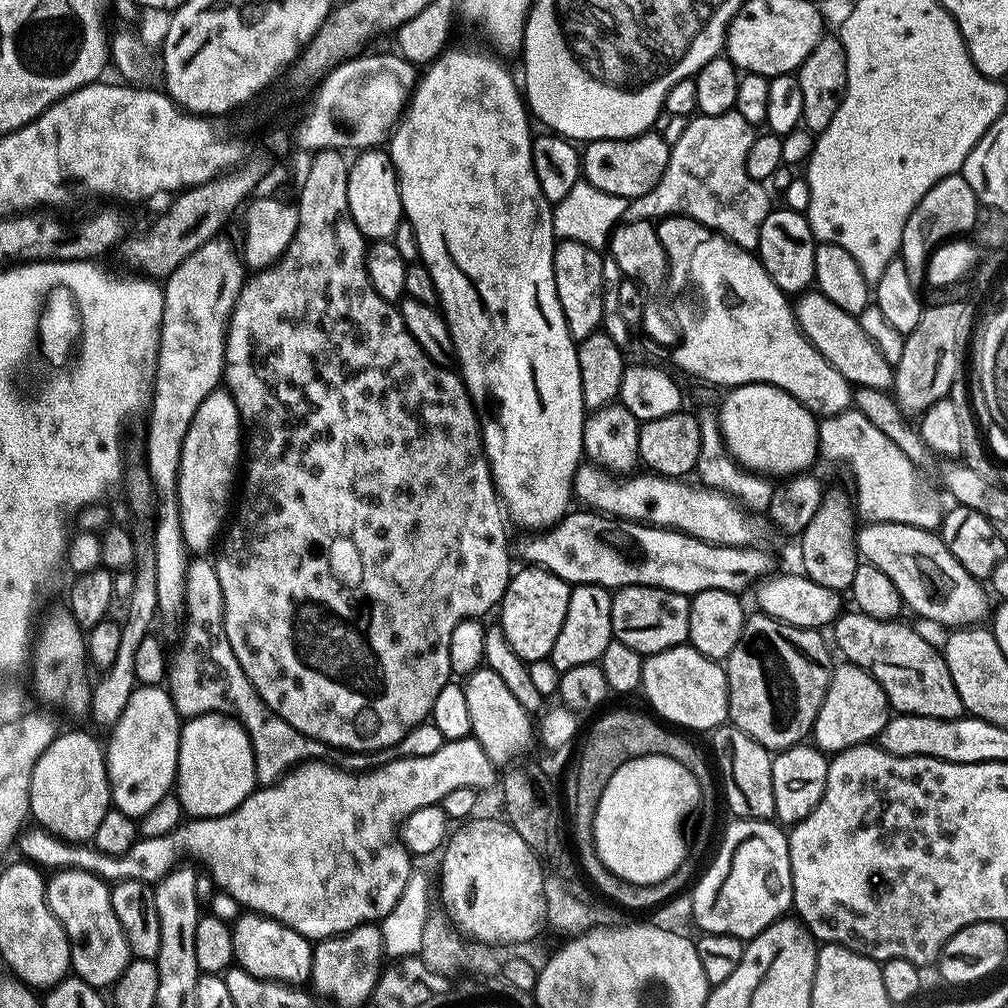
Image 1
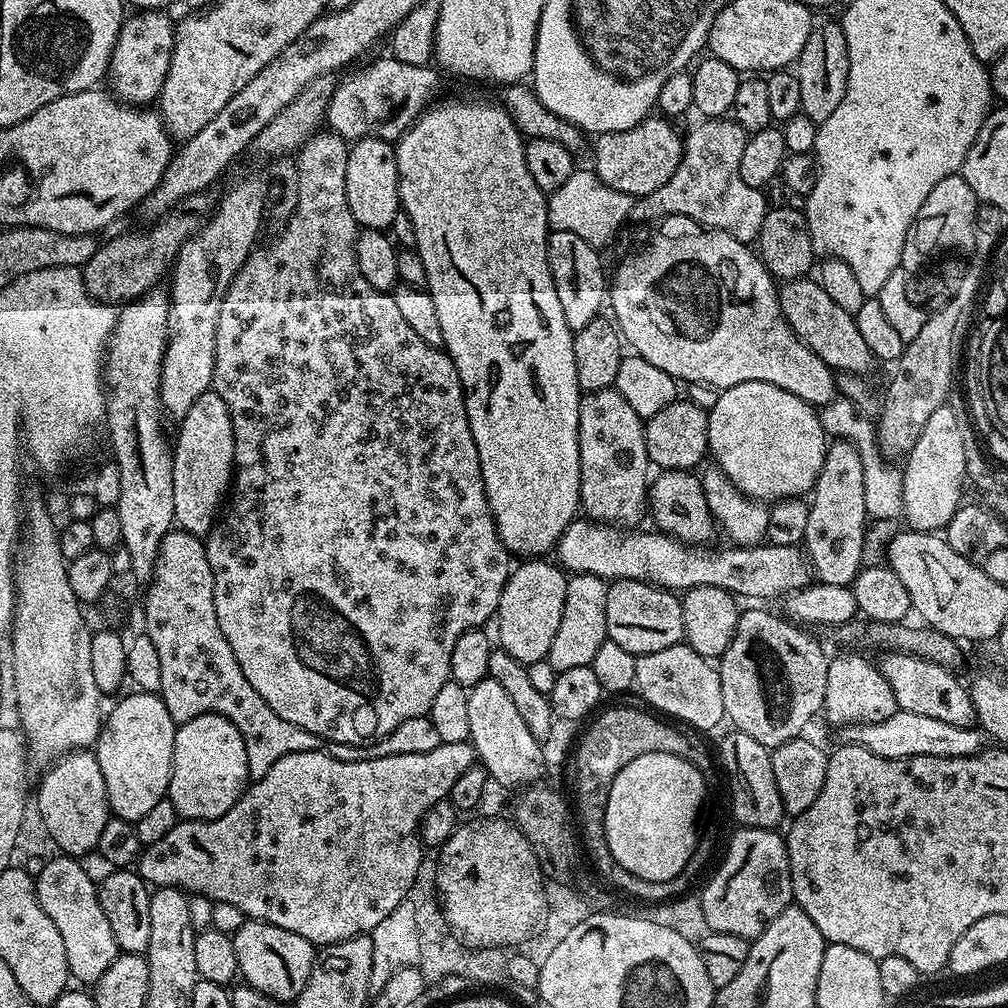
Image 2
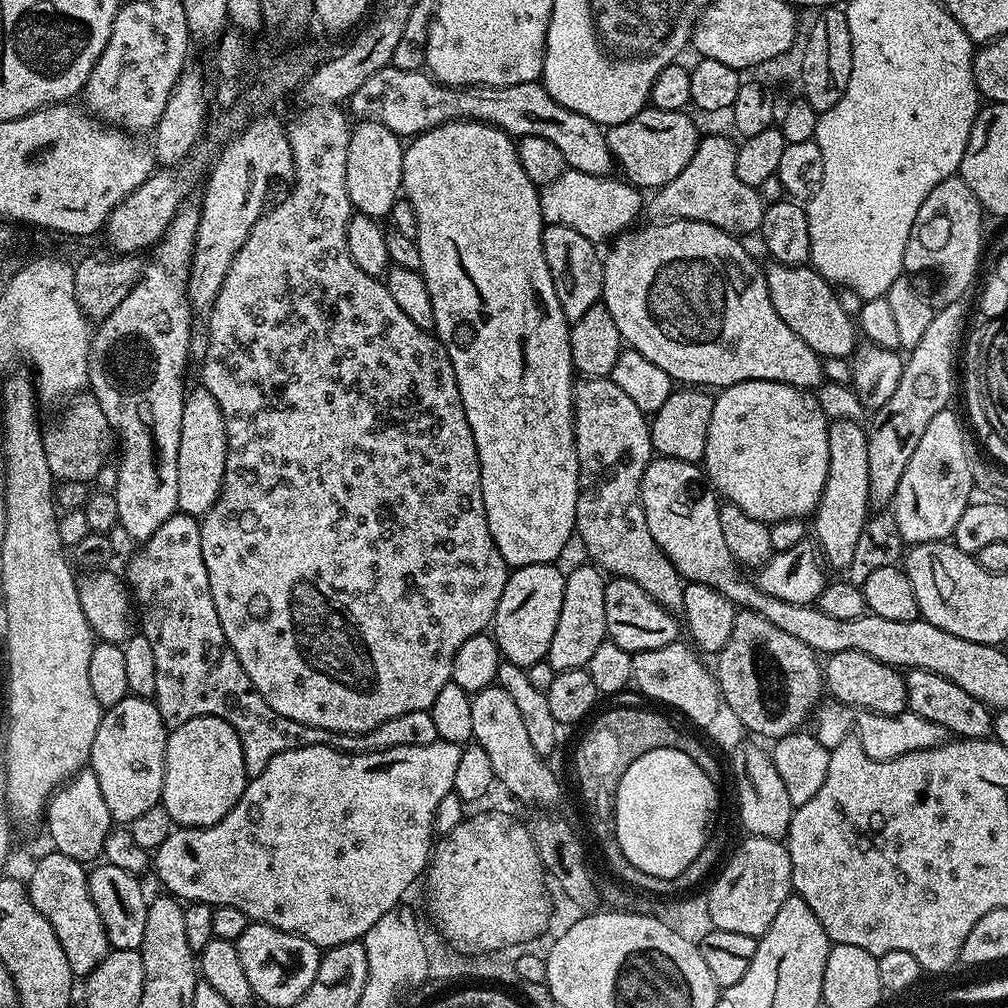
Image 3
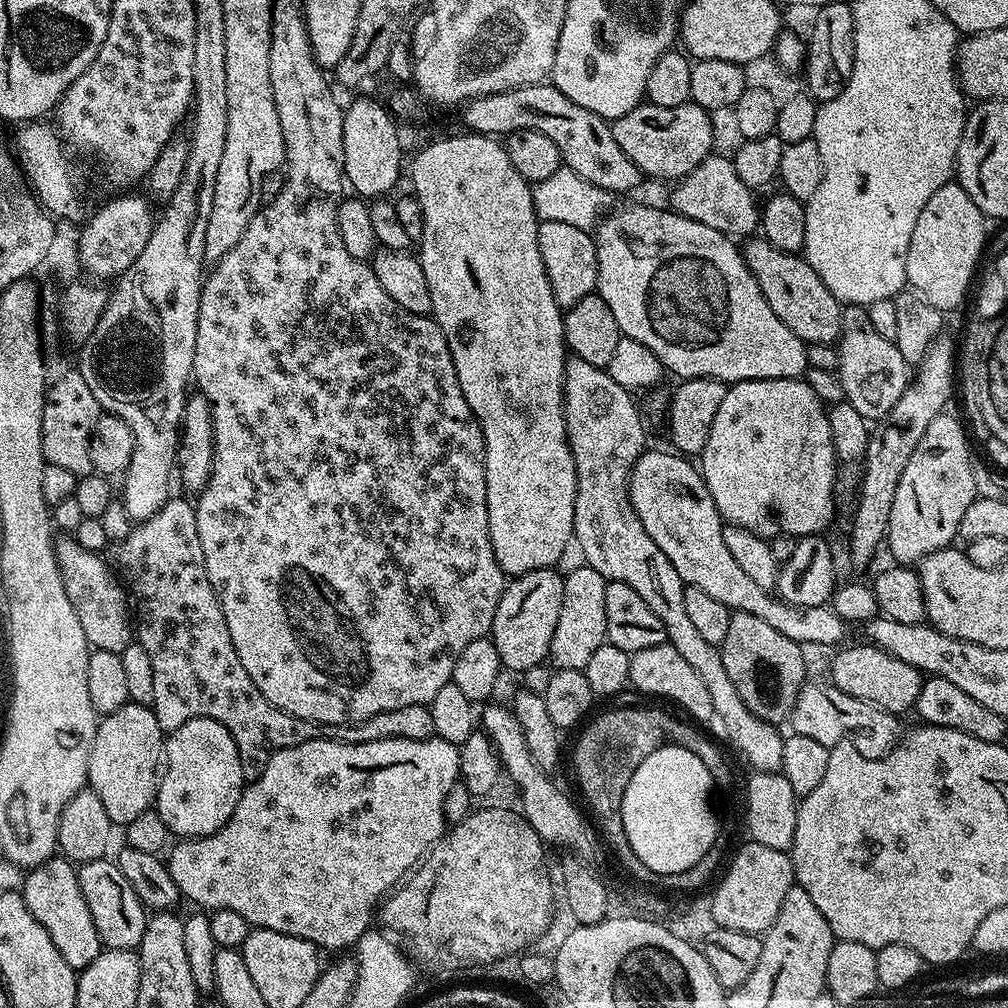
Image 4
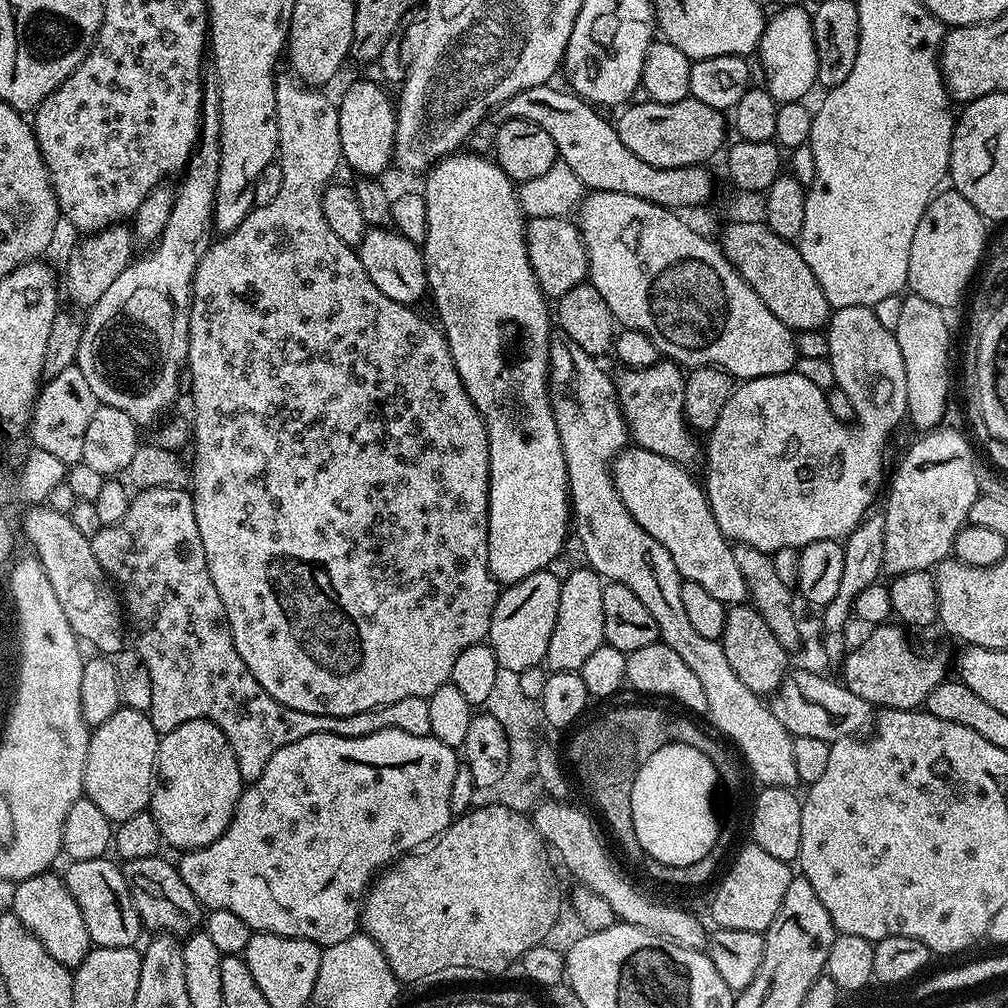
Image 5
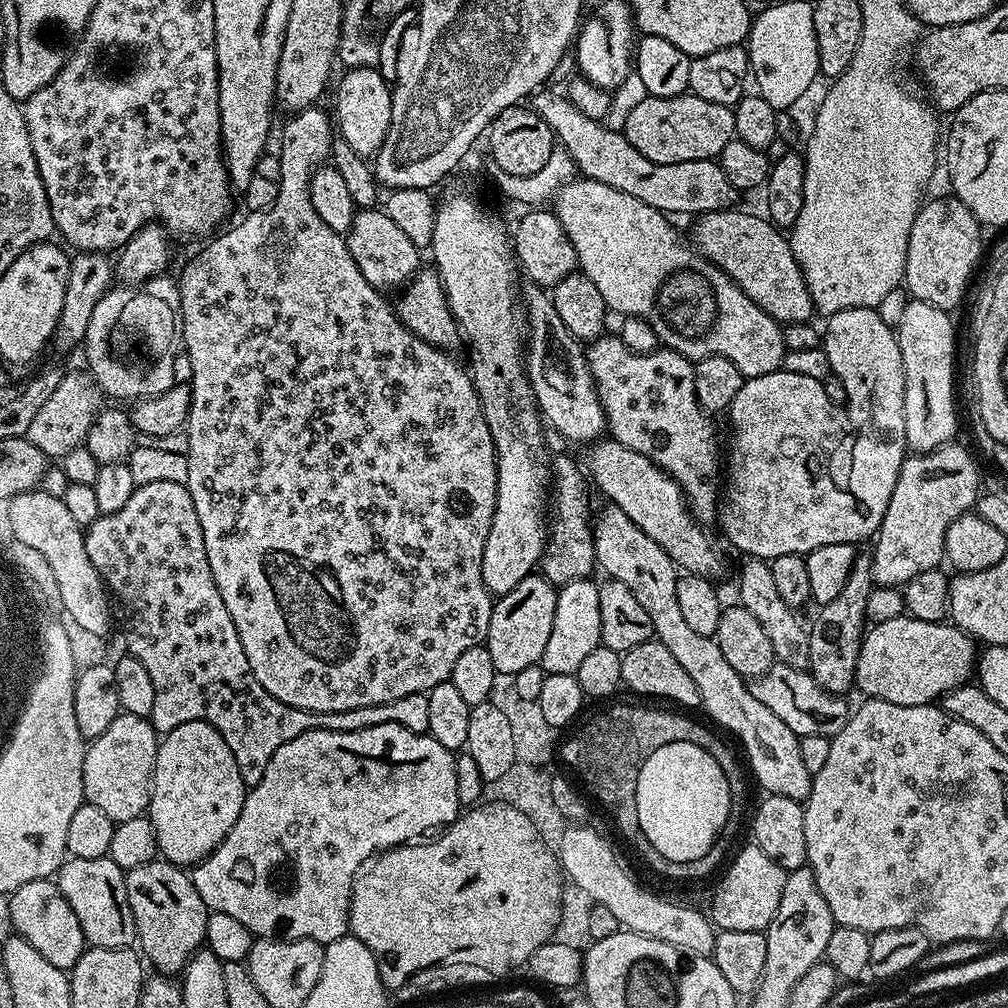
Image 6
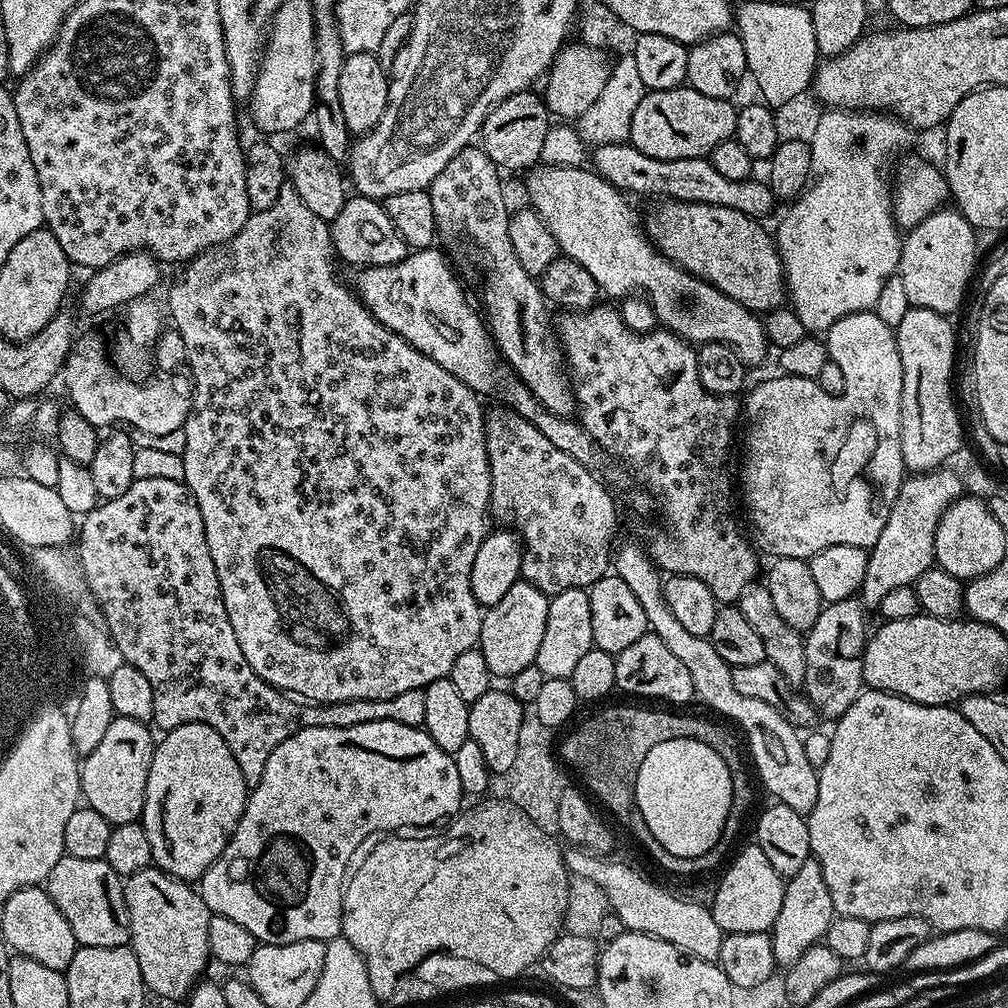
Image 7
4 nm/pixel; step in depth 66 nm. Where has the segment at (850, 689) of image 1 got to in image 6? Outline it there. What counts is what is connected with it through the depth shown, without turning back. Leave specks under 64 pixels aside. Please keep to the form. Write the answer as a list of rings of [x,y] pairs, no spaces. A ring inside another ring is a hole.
[[[902,615],[898,618],[893,618],[890,622],[882,622],[881,624],[871,625],[865,631],[864,640],[860,643],[860,653],[858,654],[858,666],[856,667],[856,683],[855,687],[860,688],[861,697],[869,700],[885,700],[886,702],[894,702],[898,706],[922,706],[923,704],[931,704],[939,701],[950,690],[954,690],[958,686],[969,683],[973,679],[976,666],[978,663],[978,644],[972,637],[967,636],[961,628],[956,627],[951,622],[922,622],[915,620],[910,615]]]

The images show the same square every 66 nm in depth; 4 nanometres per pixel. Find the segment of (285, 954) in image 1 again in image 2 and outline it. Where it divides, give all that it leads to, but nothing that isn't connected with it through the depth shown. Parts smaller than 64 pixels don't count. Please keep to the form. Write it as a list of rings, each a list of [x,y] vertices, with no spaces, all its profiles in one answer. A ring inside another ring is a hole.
[[[245,919],[244,925],[232,933],[234,955],[238,958],[238,973],[243,983],[249,984],[254,990],[266,994],[275,1000],[295,1002],[302,994],[306,982],[312,973],[312,964],[316,961],[317,949],[302,934],[294,934],[290,930],[282,930],[282,926],[267,924],[264,920]]]

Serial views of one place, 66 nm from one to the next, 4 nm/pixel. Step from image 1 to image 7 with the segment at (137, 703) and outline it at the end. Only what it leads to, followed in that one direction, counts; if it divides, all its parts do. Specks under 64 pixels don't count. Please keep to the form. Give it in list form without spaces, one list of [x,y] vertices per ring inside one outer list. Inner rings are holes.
[[[116,716],[110,722],[110,726],[106,726],[106,734],[102,737],[102,742],[98,742],[98,746],[94,746],[94,750],[89,756],[83,757],[80,764],[80,790],[82,793],[82,800],[87,807],[92,808],[98,814],[102,814],[102,818],[106,818],[108,823],[115,826],[118,824],[135,824],[143,817],[144,814],[144,795],[146,794],[146,778],[150,774],[150,762],[152,761],[152,749],[154,747],[154,736],[152,740],[153,729],[142,722],[134,722],[134,718],[122,718]]]

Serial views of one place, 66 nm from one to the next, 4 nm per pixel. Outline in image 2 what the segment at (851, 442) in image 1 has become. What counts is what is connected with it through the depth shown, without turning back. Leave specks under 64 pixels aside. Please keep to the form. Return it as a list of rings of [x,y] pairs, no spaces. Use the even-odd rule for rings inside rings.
[[[833,398],[819,409],[820,421],[825,433],[837,440],[851,440],[862,454],[862,470],[866,474],[866,510],[873,521],[892,520],[904,510],[902,502],[902,472],[899,467],[891,468],[876,442],[876,430],[873,421],[861,416],[849,400]],[[888,463],[888,464],[887,464]]]

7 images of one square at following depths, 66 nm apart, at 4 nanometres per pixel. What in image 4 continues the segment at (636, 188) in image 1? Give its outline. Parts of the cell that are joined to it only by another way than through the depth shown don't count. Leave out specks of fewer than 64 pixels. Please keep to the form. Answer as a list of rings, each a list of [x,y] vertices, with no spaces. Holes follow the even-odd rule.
[[[642,102],[630,114],[611,121],[614,142],[638,166],[645,177],[653,176],[656,180],[679,181],[689,176],[702,161],[713,151],[712,120],[708,109],[694,103],[682,106],[658,106]]]

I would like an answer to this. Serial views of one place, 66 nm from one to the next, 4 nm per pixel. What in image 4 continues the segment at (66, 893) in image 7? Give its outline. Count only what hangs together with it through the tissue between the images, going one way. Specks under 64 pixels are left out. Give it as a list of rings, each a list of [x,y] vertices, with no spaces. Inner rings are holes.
[[[111,859],[95,860],[89,864],[81,864],[78,868],[78,886],[82,886],[82,898],[86,898],[86,906],[90,906],[90,918],[94,918],[94,930],[98,930],[98,938],[105,949],[126,948],[139,949],[144,927],[148,921],[144,904],[134,894],[134,886],[126,882],[126,874]]]

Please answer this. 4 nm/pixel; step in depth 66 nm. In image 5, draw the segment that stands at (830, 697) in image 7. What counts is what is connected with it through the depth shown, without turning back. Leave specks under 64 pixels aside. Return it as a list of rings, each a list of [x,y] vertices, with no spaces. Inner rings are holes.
[[[869,514],[864,521],[844,537],[844,562],[842,564],[842,582],[838,586],[838,594],[829,604],[823,605],[824,628],[828,633],[824,636],[824,648],[832,660],[839,661],[845,655],[844,636],[840,631],[853,619],[852,603],[866,586],[877,583],[884,572],[884,555],[886,554],[886,534],[884,533],[884,517],[880,514]]]

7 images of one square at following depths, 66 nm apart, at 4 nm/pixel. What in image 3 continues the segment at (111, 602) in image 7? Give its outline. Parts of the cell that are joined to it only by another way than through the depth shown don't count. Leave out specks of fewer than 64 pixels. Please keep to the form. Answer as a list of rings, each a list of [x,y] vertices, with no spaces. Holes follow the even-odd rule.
[[[177,511],[150,539],[143,541],[132,555],[127,557],[128,576],[126,583],[138,613],[138,628],[154,649],[155,663],[155,701],[158,714],[162,714],[162,722],[169,730],[190,722],[192,716],[213,716],[222,718],[234,726],[238,738],[242,742],[244,769],[249,778],[262,774],[270,762],[278,754],[291,748],[302,746],[330,746],[339,752],[377,752],[390,750],[394,746],[426,746],[440,739],[434,727],[431,711],[410,710],[406,714],[398,714],[398,718],[390,718],[369,732],[331,732],[318,726],[306,726],[302,722],[294,722],[294,718],[282,718],[278,710],[270,710],[266,706],[266,698],[254,690],[250,678],[246,678],[246,670],[242,670],[242,662],[238,662],[238,654],[226,642],[226,634],[222,634],[222,622],[218,622],[218,610],[214,610],[214,598],[210,594],[210,578],[206,570],[206,562],[202,558],[202,538],[200,537],[200,520]]]

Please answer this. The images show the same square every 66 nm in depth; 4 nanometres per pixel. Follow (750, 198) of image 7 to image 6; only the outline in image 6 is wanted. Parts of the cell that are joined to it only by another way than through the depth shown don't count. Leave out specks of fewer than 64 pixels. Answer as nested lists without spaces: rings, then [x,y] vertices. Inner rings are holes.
[[[540,90],[531,97],[530,107],[550,126],[559,147],[564,148],[576,164],[576,171],[585,180],[603,182],[630,194],[646,206],[654,206],[659,212],[685,212],[699,218],[708,212],[722,212],[733,207],[738,189],[720,168],[716,160],[695,160],[694,162],[650,162],[643,154],[638,154],[634,146],[624,136],[623,131],[609,128],[605,123],[590,118],[574,106],[567,95],[549,90]]]

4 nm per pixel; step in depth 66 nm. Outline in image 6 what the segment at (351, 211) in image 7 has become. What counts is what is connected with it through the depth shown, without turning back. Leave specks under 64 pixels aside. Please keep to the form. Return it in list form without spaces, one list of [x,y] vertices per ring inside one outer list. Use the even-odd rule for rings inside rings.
[[[379,207],[359,209],[346,234],[346,239],[350,258],[358,262],[362,278],[366,278],[366,282],[370,282],[378,289],[387,290],[396,287],[399,289],[421,271],[421,249],[416,248],[414,242],[410,242],[410,238],[406,238],[406,234],[402,234],[402,229],[395,222],[390,222],[390,218]]]

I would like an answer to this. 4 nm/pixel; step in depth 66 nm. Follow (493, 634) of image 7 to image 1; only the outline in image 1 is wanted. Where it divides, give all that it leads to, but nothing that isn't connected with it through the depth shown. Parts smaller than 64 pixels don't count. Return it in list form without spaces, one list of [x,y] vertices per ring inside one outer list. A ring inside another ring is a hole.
[[[524,566],[521,570],[513,571],[511,580],[508,581],[504,596],[500,599],[498,613],[500,620],[498,626],[504,631],[506,642],[510,642],[510,650],[518,654],[518,658],[527,660],[547,660],[554,650],[554,641],[558,638],[558,630],[562,630],[562,622],[566,622],[566,606],[570,602],[572,588],[562,578],[558,578],[545,568]]]

